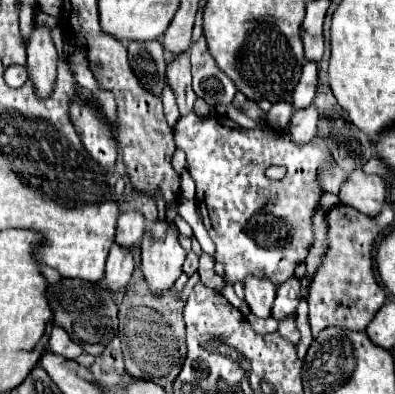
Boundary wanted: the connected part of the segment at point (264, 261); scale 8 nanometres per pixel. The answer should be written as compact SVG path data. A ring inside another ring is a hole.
M188 113L186 117L178 119L174 129L174 143L186 153L188 173L196 181L198 213L212 241L216 243L216 261L224 263L226 277L236 283L252 273L270 279L274 285L290 279L296 265L306 261L306 255L314 243L312 215L320 207L320 199L324 195L318 175L324 167L334 163L324 139L316 137L310 143L298 145L286 131L244 129L222 115L200 117L196 113ZM268 167L286 167L286 175L282 179L270 179L266 175Z

